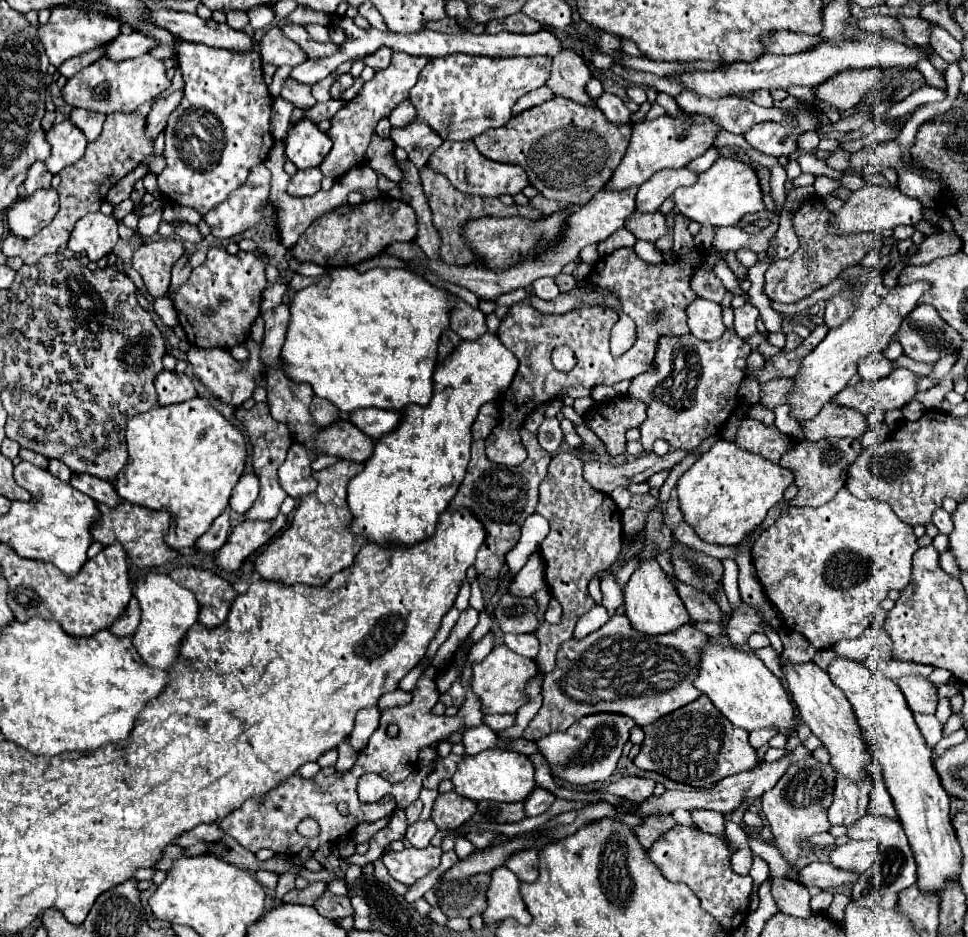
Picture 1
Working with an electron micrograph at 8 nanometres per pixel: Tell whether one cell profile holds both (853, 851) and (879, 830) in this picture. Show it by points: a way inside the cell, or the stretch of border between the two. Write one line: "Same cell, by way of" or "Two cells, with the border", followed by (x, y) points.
Two cells, with the border (851, 840), (877, 840), (877, 843), (879, 843), (879, 857), (877, 857), (877, 859)

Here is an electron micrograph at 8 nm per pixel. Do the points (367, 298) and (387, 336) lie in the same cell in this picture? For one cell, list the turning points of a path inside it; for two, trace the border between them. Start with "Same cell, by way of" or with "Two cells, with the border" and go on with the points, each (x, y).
Same cell, by way of (383, 317)

